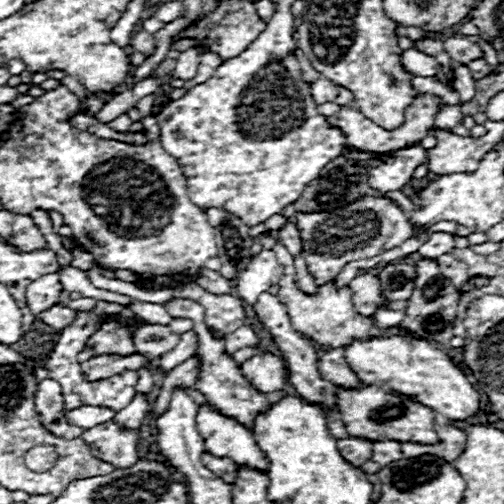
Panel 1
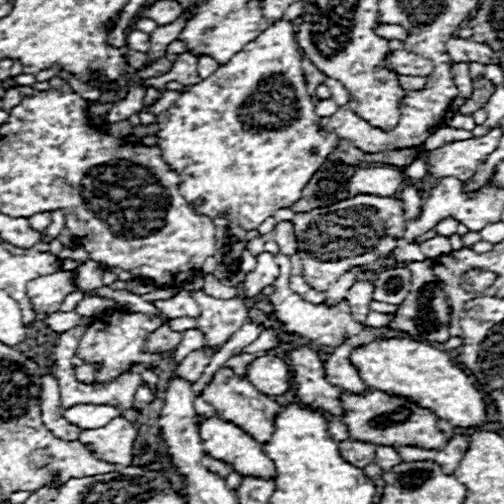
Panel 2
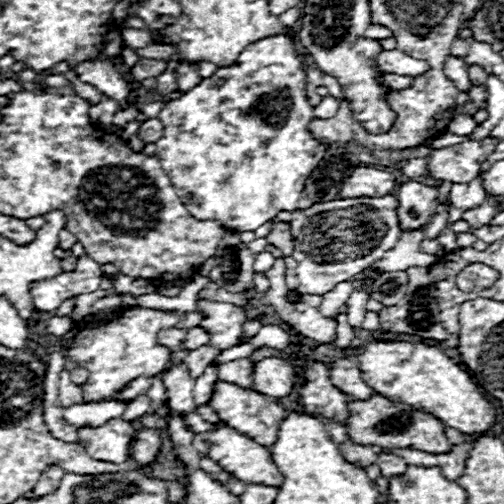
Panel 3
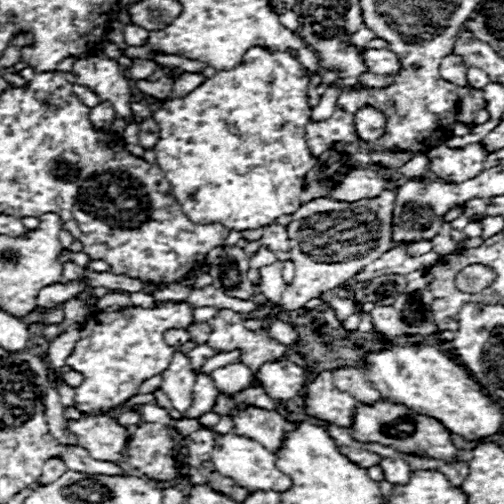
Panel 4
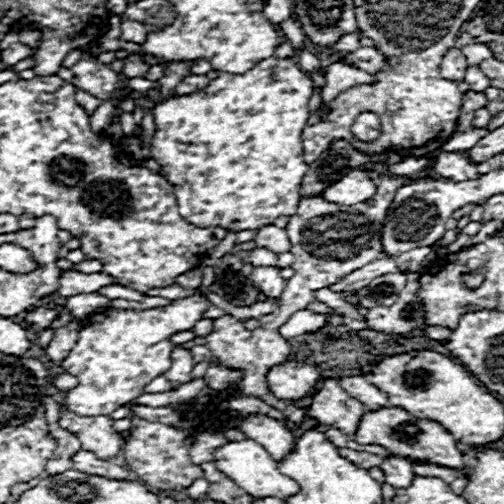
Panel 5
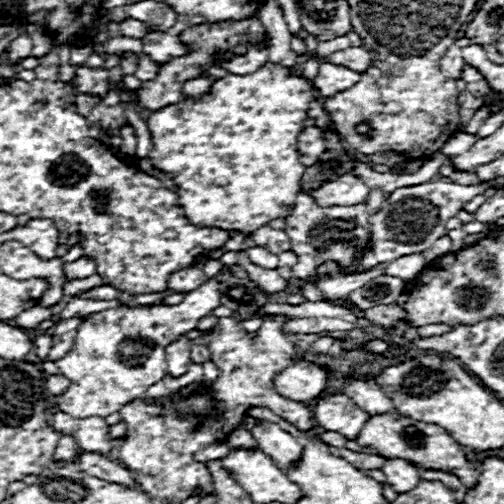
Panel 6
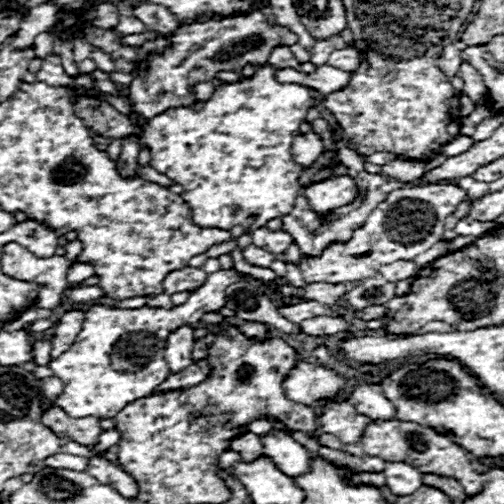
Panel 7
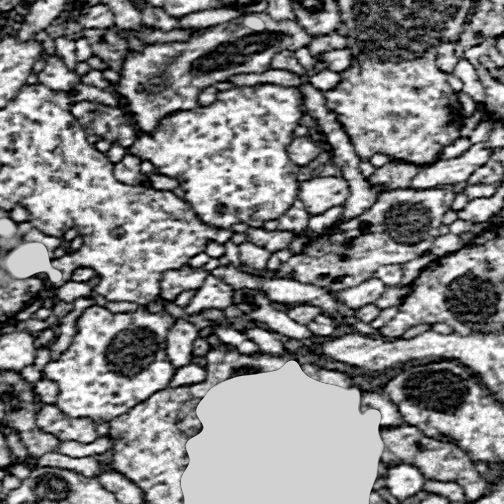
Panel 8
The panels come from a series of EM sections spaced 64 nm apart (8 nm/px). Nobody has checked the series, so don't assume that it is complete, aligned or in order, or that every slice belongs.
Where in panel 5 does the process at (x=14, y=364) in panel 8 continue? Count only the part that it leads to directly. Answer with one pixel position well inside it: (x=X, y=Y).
(x=3, y=334)

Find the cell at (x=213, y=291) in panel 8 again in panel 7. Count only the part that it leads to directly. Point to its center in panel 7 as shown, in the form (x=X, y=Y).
(x=119, y=357)

